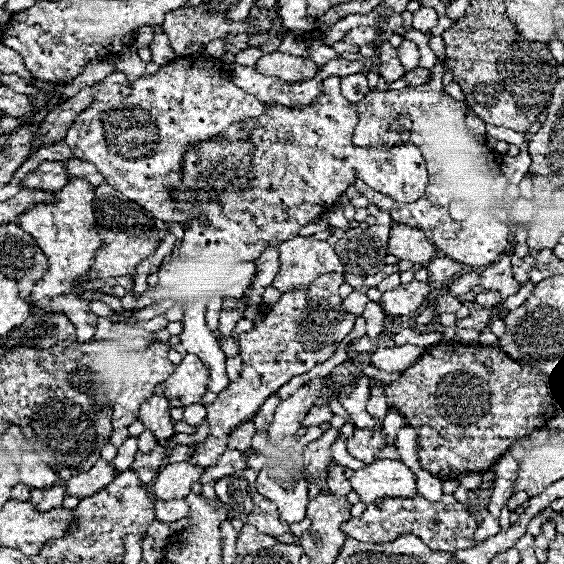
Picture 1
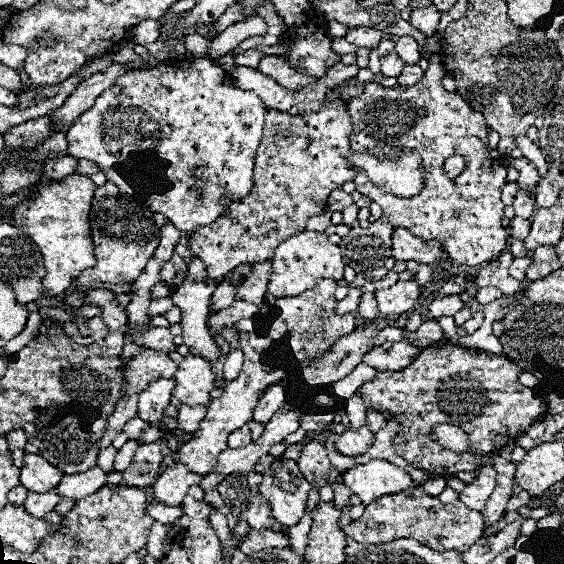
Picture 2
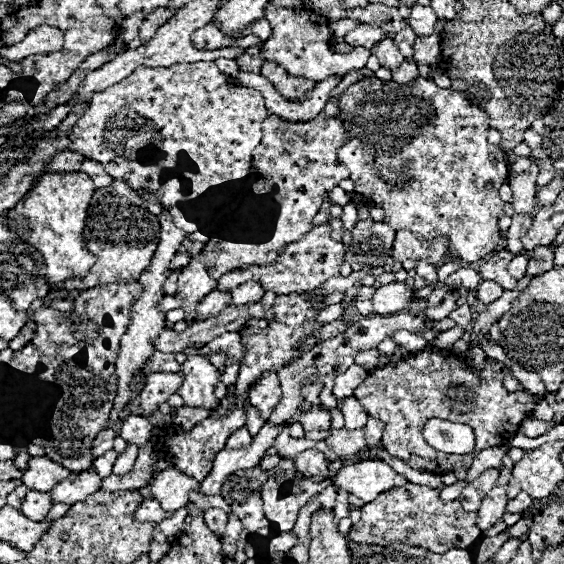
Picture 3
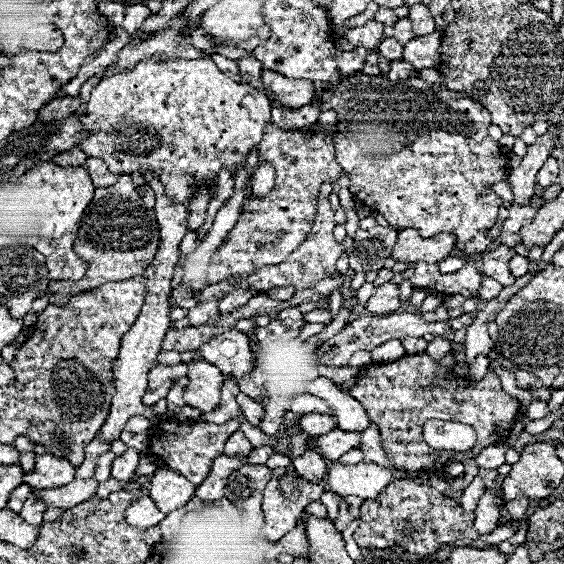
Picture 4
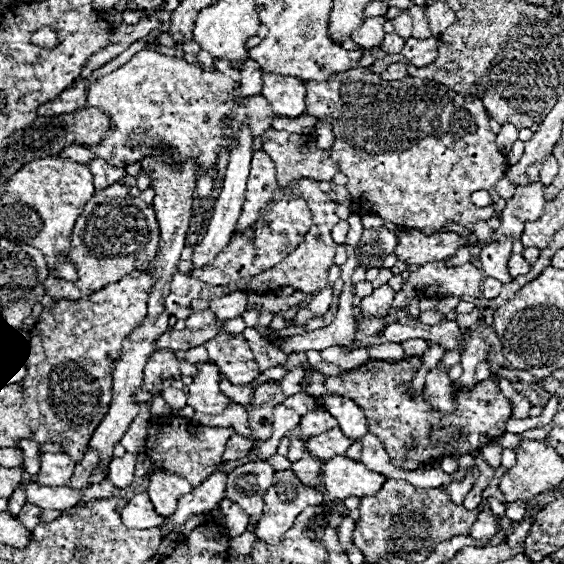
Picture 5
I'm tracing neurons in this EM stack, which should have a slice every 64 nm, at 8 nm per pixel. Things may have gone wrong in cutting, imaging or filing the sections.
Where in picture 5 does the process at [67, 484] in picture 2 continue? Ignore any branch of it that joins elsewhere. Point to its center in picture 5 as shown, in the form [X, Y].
[58, 499]

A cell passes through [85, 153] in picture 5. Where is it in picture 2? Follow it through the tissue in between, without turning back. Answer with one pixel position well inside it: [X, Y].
[57, 169]

